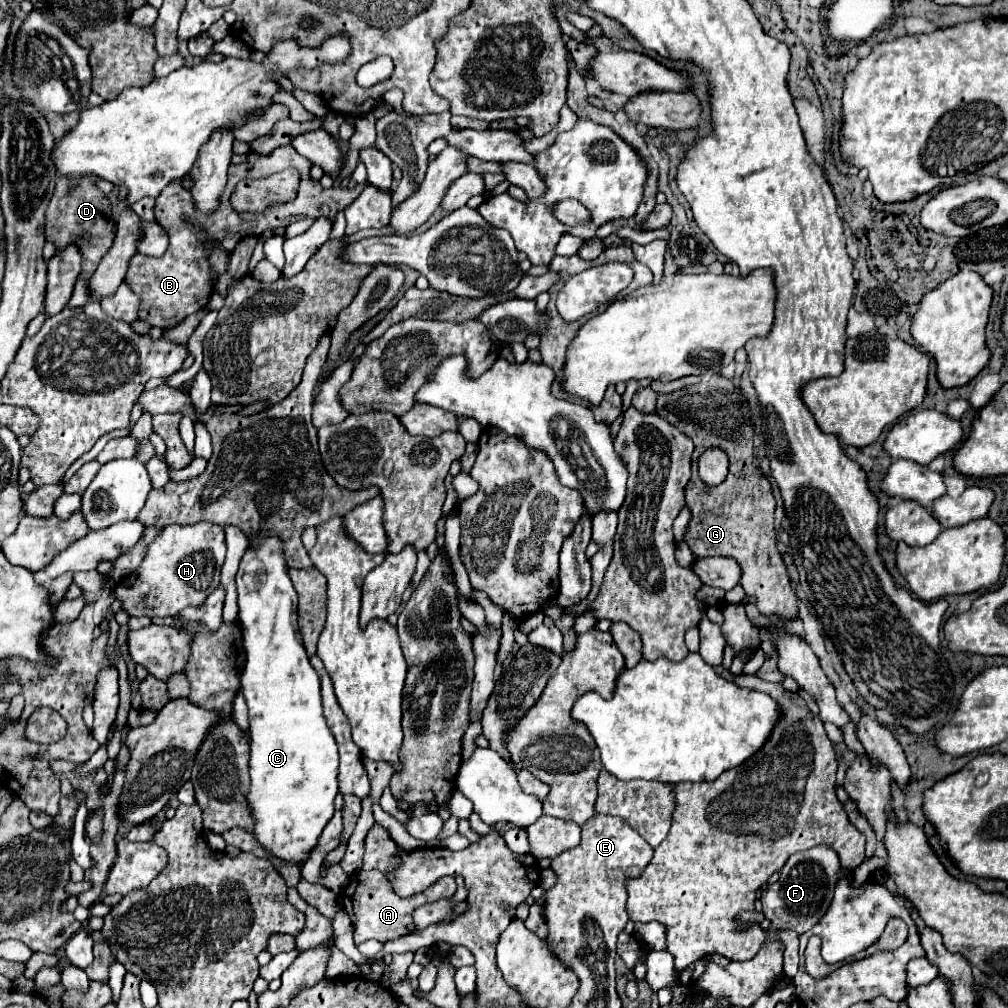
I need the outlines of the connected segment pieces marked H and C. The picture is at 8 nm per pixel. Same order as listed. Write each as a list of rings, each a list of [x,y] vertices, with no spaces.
[[[200,521],[194,525],[168,525],[162,529],[158,539],[148,545],[142,565],[114,587],[116,599],[122,601],[122,609],[132,617],[174,617],[184,607],[202,605],[204,599],[220,585],[220,567],[224,563],[224,555],[224,529],[216,527],[216,523]]]
[[[256,531],[248,539],[248,549],[240,559],[236,573],[238,591],[238,619],[242,625],[242,641],[246,663],[240,675],[242,693],[250,713],[250,777],[252,787],[248,793],[250,809],[256,819],[256,839],[272,851],[272,855],[302,863],[308,851],[314,849],[318,837],[334,813],[334,797],[338,793],[336,767],[338,751],[328,725],[324,723],[320,703],[320,677],[308,661],[300,629],[298,629],[298,593],[288,577],[284,561],[284,541],[274,531]]]

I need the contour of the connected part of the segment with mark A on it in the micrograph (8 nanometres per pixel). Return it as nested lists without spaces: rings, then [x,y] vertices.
[[[358,871],[350,877],[350,883],[344,887],[340,901],[352,919],[356,945],[360,945],[368,939],[376,939],[376,941],[386,943],[386,941],[392,941],[396,937],[402,937],[402,935],[408,935],[414,931],[412,911],[418,905],[432,903],[432,901],[438,901],[442,897],[452,897],[454,891],[456,891],[454,877],[442,877],[436,883],[432,883],[428,889],[414,893],[412,897],[400,897],[394,893],[392,883],[384,875],[380,875],[380,871]]]

